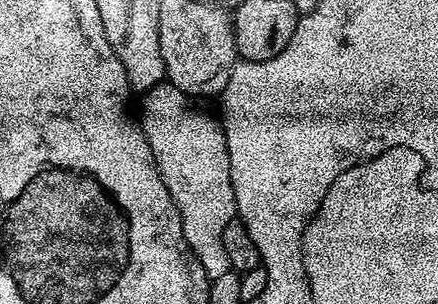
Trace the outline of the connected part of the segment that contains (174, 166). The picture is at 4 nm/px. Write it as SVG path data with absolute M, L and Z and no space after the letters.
M169 82L157 84L144 93L141 100L140 127L150 144L154 165L180 214L184 238L207 276L211 280L220 278L220 274L232 271L228 253L224 250L224 230L228 230L228 222L238 214L222 125Z

